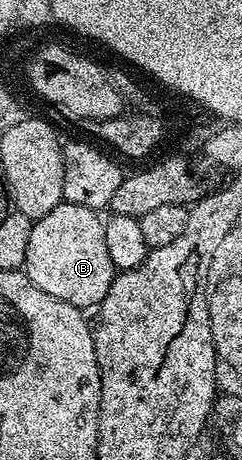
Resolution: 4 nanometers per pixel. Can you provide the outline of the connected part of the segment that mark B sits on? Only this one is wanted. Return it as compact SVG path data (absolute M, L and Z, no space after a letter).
M61 203L54 210L48 210L44 218L33 221L28 234L28 250L24 271L26 277L44 294L52 294L52 298L60 298L60 302L68 302L72 306L89 310L90 307L101 305L108 286L113 282L116 269L112 258L108 258L108 242L104 242L106 225L103 217L95 209Z

